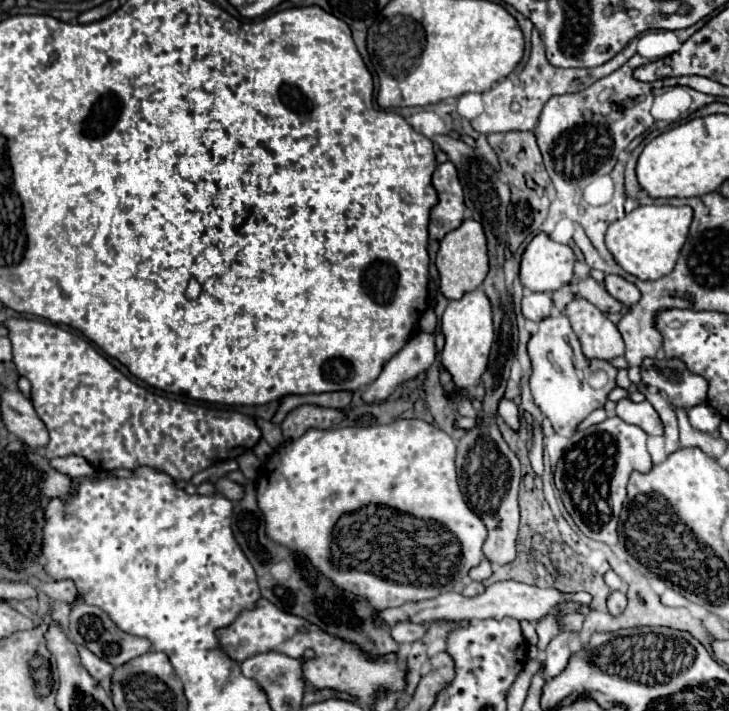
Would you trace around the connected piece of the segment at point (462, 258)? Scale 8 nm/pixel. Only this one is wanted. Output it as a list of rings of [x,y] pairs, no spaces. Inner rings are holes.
[[[465,220],[457,230],[449,232],[441,240],[435,266],[439,270],[439,292],[447,300],[459,300],[467,292],[477,290],[483,284],[483,280],[485,280],[485,276],[489,272],[487,242],[485,242],[483,226],[479,226],[479,222],[475,222],[475,220]]]

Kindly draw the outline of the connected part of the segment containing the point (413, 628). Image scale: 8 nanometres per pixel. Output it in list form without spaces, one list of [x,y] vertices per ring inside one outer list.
[[[401,622],[399,626],[391,628],[391,636],[397,644],[413,644],[425,636],[427,628],[413,624],[413,622]]]

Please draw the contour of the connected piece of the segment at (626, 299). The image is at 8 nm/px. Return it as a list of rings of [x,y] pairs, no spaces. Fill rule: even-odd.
[[[605,276],[605,288],[607,288],[607,292],[613,298],[617,298],[619,302],[623,302],[625,306],[635,304],[641,298],[641,292],[637,290],[637,286],[631,284],[631,282],[627,282],[621,276]]]

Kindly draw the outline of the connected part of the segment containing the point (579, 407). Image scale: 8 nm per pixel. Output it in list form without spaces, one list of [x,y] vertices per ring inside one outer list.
[[[549,316],[539,322],[537,334],[531,336],[527,350],[533,364],[531,374],[531,394],[537,408],[551,420],[553,430],[561,436],[571,436],[581,420],[585,420],[593,410],[603,408],[607,394],[615,388],[617,368],[605,360],[589,360],[583,356],[577,336],[573,334],[565,316]]]

